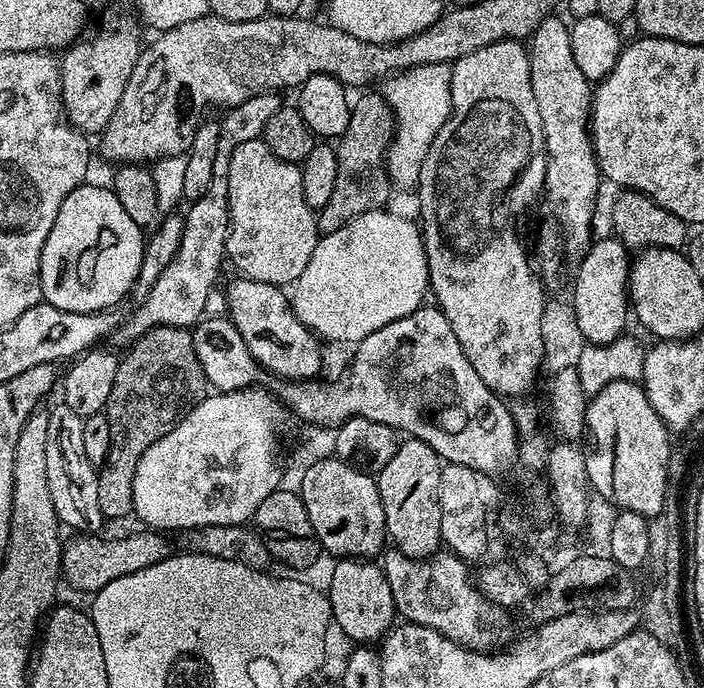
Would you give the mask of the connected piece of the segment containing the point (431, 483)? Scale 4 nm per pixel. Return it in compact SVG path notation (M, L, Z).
M415 438L399 441L397 453L379 469L376 485L386 518L386 536L395 551L415 560L427 560L441 551L442 527L439 509L439 476L442 461L426 442Z

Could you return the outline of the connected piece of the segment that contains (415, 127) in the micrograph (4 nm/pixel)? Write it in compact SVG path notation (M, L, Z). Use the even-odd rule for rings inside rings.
M423 64L410 68L383 81L384 101L392 107L396 127L392 130L392 141L384 157L391 187L415 189L420 183L422 162L448 115L452 113L452 64Z

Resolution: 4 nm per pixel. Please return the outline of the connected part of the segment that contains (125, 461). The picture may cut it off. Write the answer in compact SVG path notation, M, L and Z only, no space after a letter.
M162 326L150 330L123 353L114 390L103 413L110 422L110 454L98 475L98 498L105 510L132 503L132 483L138 462L158 438L166 438L195 404L209 395L210 385L196 357L189 329Z

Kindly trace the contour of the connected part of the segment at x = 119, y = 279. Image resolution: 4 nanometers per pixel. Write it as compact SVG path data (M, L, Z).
M85 182L75 188L62 202L54 226L42 246L40 259L40 294L47 303L58 306L58 310L71 312L106 312L117 307L116 303L131 293L140 267L144 261L145 233L136 225L134 218L122 210L122 202L112 193L111 187L95 188Z

